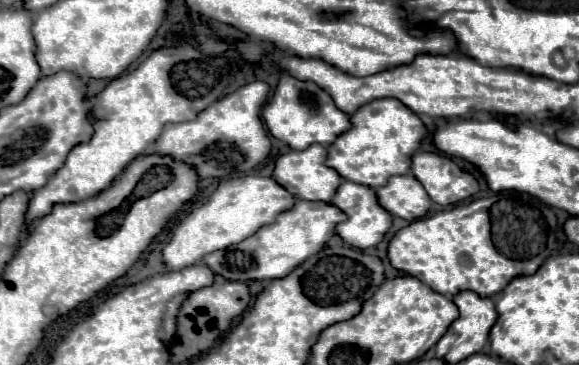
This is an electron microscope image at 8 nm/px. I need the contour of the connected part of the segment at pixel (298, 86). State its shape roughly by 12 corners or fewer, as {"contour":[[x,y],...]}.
{"contour":[[281,74],[263,108],[291,150],[329,146],[349,116],[315,82]]}

